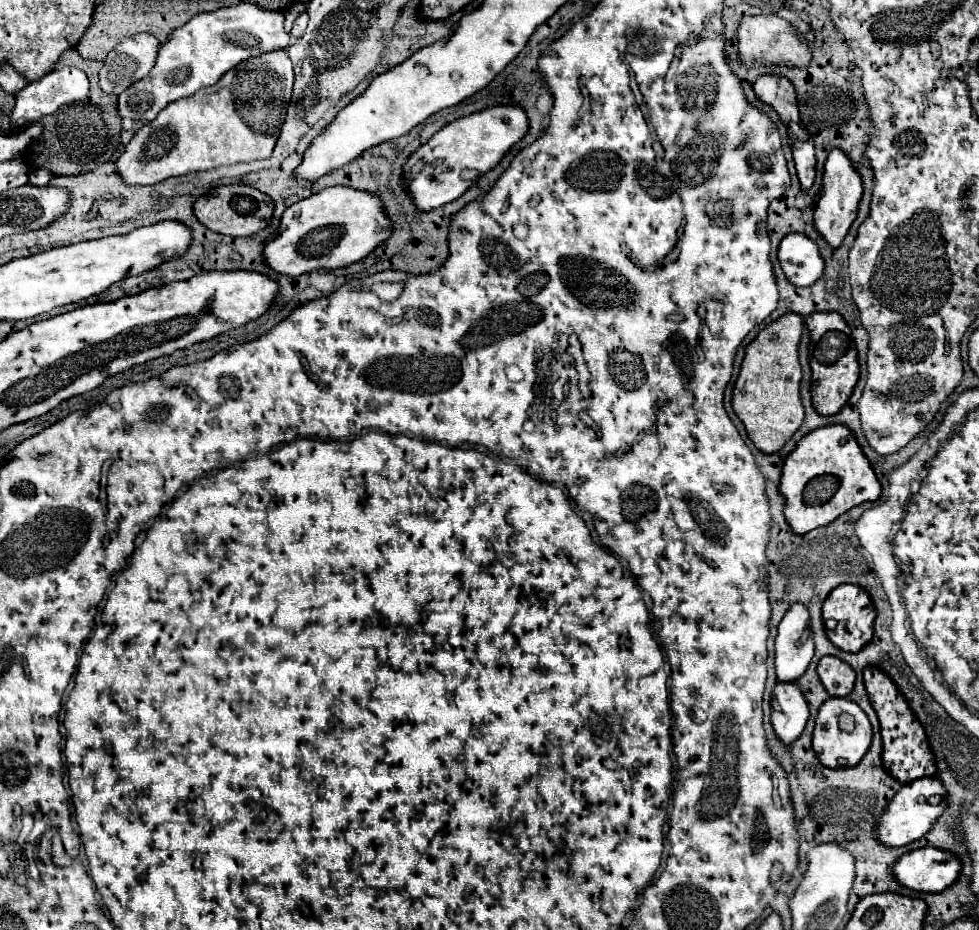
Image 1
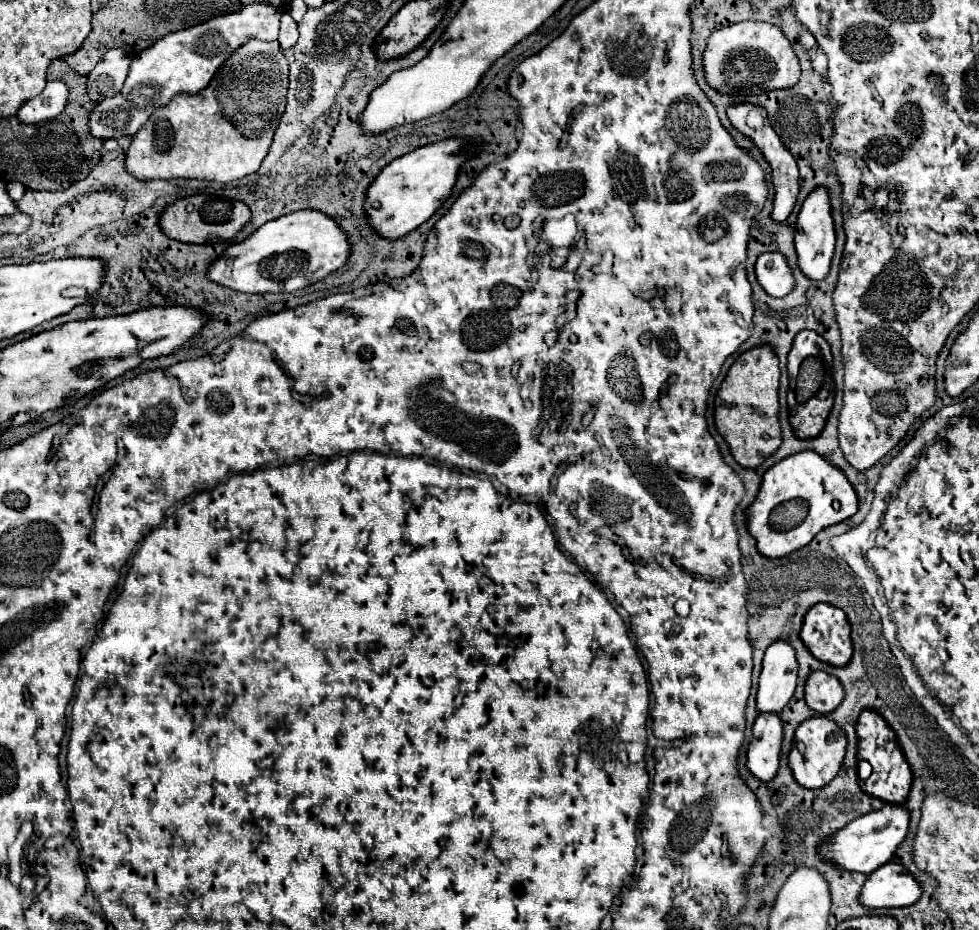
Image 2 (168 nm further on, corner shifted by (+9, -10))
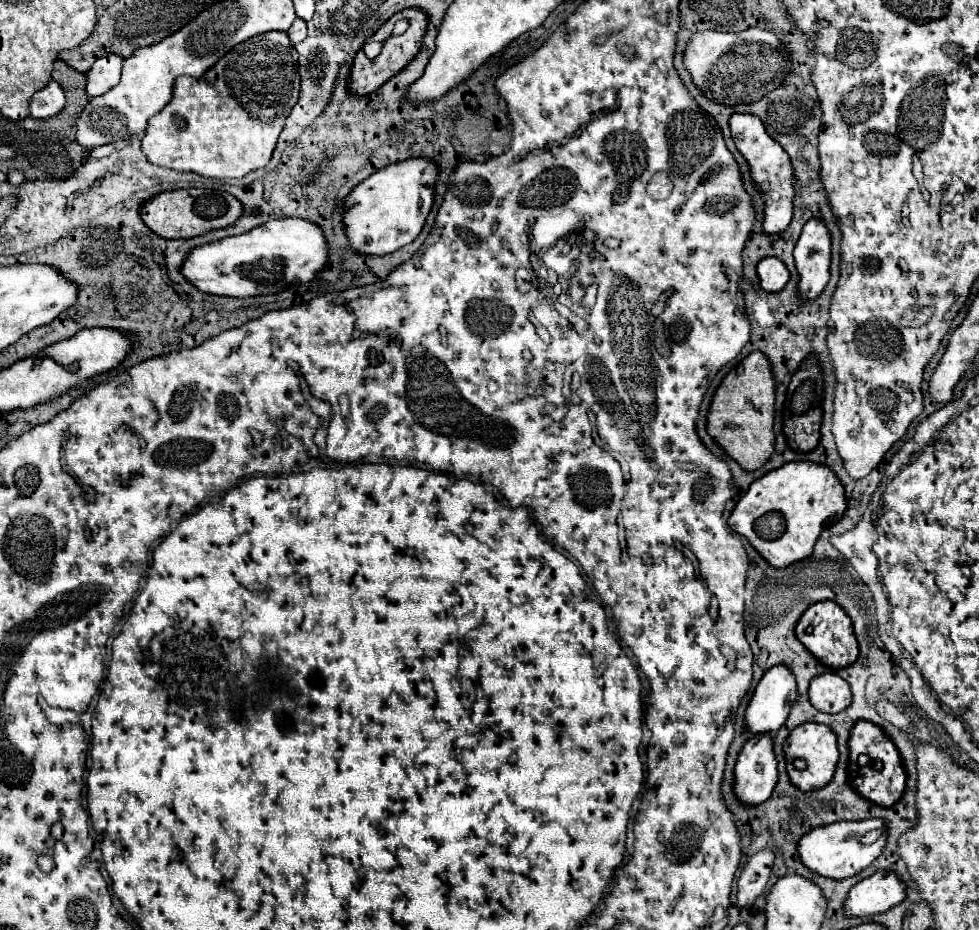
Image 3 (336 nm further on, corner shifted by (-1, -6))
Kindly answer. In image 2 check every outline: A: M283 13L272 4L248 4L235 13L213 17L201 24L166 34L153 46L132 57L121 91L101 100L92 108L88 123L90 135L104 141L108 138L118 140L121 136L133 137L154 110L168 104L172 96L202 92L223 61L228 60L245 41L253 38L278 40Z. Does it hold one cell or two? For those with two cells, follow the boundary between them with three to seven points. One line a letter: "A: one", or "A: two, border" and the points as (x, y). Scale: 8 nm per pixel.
A: one

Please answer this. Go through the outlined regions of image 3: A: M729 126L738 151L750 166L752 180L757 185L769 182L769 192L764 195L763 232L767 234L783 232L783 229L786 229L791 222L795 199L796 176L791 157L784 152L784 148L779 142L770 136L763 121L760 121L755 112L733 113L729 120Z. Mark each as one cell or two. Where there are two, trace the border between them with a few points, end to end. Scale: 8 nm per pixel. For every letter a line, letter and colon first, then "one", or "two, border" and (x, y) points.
A: one

